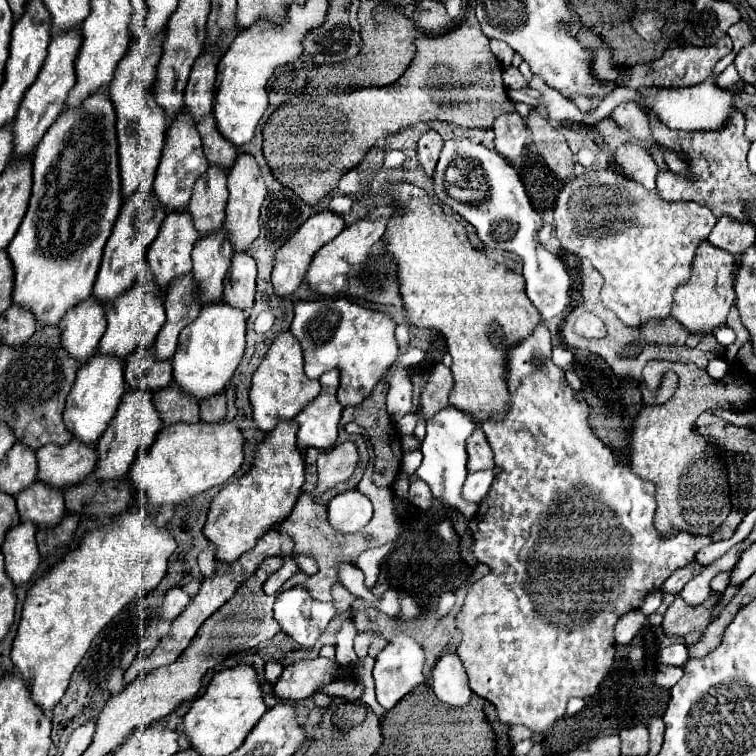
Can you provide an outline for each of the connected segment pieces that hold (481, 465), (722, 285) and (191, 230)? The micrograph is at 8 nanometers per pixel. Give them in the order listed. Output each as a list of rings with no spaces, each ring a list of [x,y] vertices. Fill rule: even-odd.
[[[476,428],[472,432],[472,436],[466,440],[466,454],[468,454],[468,464],[466,464],[468,472],[494,468],[492,450],[488,446],[488,440],[486,440],[482,428]]]
[[[704,240],[698,246],[694,264],[692,264],[692,276],[688,284],[678,288],[674,294],[674,306],[672,316],[690,332],[690,334],[712,334],[716,328],[726,324],[726,316],[736,300],[734,294],[734,278],[730,276],[730,268],[734,268],[734,256],[726,250],[720,250],[712,246],[708,240]]]
[[[180,210],[180,212],[168,212],[162,226],[160,226],[160,232],[154,240],[154,244],[150,246],[148,254],[146,254],[146,262],[148,262],[148,268],[150,272],[156,276],[156,282],[162,286],[162,288],[168,288],[172,278],[180,276],[180,274],[188,274],[192,272],[192,248],[198,240],[198,230],[194,228],[194,222],[190,218],[190,212],[188,210]]]

